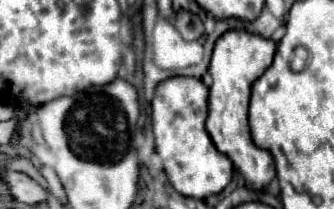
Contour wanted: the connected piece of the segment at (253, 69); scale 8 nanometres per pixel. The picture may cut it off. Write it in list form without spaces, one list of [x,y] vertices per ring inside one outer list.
[[[228,30],[224,32],[224,36],[220,36],[220,40],[216,40],[208,68],[214,82],[210,86],[210,114],[206,120],[206,130],[214,146],[234,162],[238,172],[256,190],[270,184],[270,180],[276,176],[276,168],[270,152],[264,152],[256,148],[256,144],[252,144],[248,128],[248,100],[252,82],[258,80],[264,74],[264,70],[272,64],[274,54],[276,54],[274,40],[262,38],[248,30]]]

